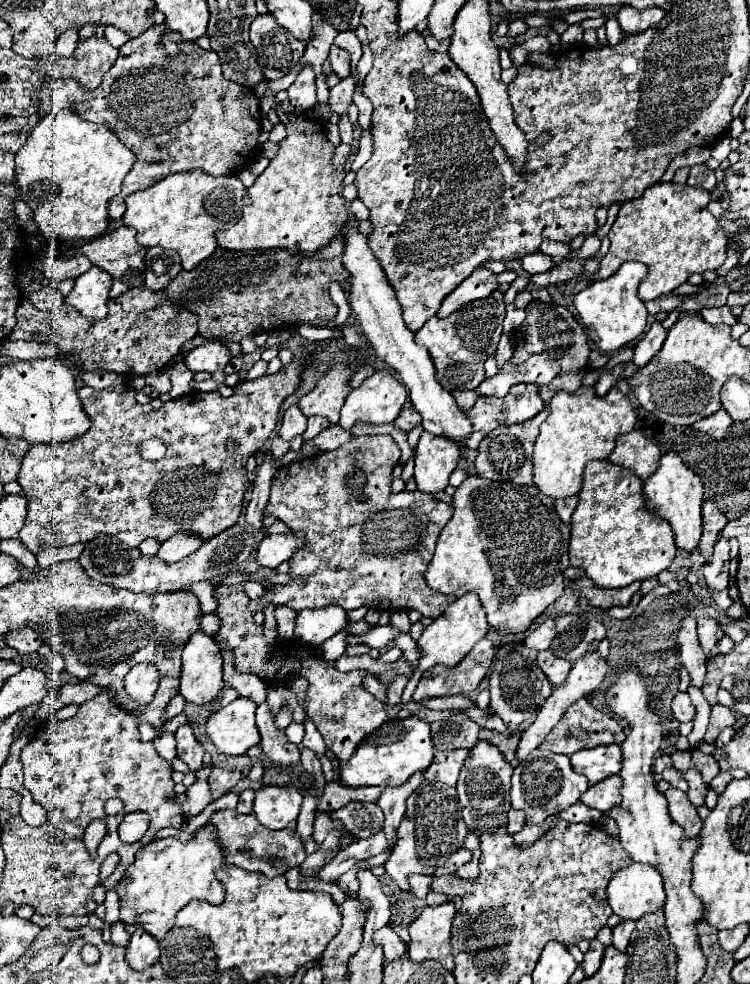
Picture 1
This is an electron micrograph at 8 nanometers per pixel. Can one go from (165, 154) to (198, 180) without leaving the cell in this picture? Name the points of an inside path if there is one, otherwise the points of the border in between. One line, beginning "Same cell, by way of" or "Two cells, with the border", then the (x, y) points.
Two cells, with the border (121, 219), (125, 213), (125, 198), (128, 195), (148, 189), (148, 187), (153, 187), (162, 179), (174, 173), (201, 169), (214, 177), (237, 174)

